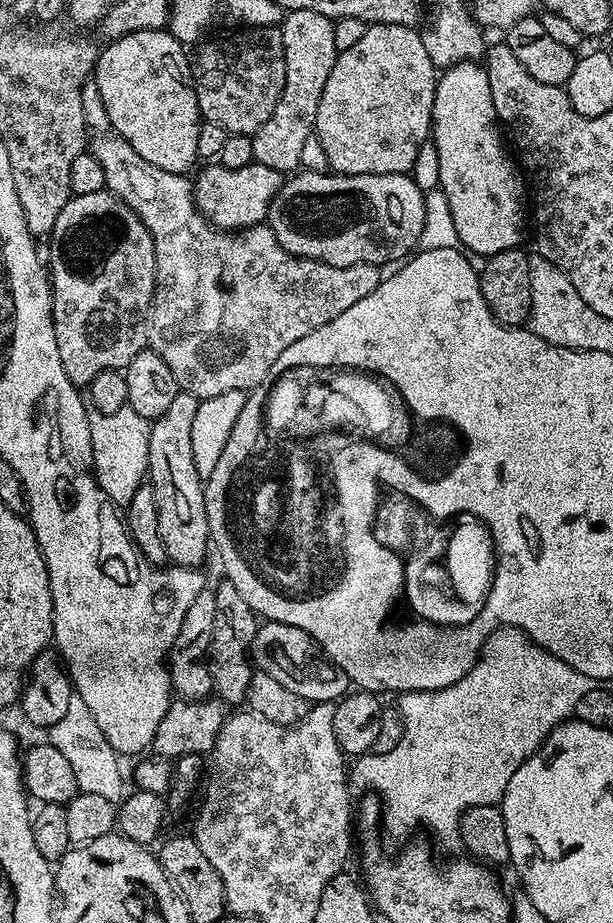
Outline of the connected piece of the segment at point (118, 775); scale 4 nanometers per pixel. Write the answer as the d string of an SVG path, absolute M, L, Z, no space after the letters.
M72 693L66 713L48 729L48 735L48 742L61 751L73 767L80 792L101 795L112 803L123 799L126 787L124 788L119 753L110 746L80 695Z

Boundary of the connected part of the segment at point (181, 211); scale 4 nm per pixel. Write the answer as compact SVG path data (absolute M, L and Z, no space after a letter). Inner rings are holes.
M96 134L91 137L90 151L98 158L106 173L106 189L117 196L150 230L154 238L156 255L156 294L152 297L152 313L148 316L148 348L160 355L162 362L170 366L170 374L179 382L183 391L194 394L200 400L214 398L214 394L226 394L226 390L251 390L261 387L268 376L270 366L285 355L297 343L304 341L310 330L334 322L338 314L350 310L350 306L362 302L366 294L374 294L382 279L382 272L375 264L358 266L330 266L321 260L295 256L285 250L274 238L267 223L255 228L245 228L242 234L217 230L205 220L199 209L188 208L188 192L180 184L181 173L164 176L166 170L156 172L154 162L146 162L130 142L115 134ZM204 340L237 340L240 348L234 355L240 359L234 366L226 358L220 364L208 364L204 357Z

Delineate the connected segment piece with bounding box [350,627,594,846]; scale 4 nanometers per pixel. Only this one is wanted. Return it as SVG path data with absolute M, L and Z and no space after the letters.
M500 628L497 632L492 632L490 634L490 638L485 642L484 645L481 646L479 653L476 657L476 661L474 662L474 666L464 677L461 678L458 682L454 682L454 686L446 686L442 690L430 690L429 692L402 692L399 693L398 696L398 707L400 710L400 717L402 718L402 722L404 723L404 733L402 734L402 738L398 742L398 746L394 746L394 750L386 750L386 754L365 754L359 759L355 761L356 764L351 765L350 768L350 776L353 781L356 780L361 784L362 787L368 788L364 790L371 790L378 797L379 803L383 805L382 808L382 828L385 828L386 831L389 832L392 836L404 836L407 834L411 828L416 828L419 824L425 824L426 827L429 828L430 831L433 832L434 835L437 836L438 839L441 840L444 844L454 844L454 846L460 844L460 819L462 818L462 814L468 809L473 808L474 806L490 806L491 804L499 805L501 801L504 799L504 795L506 794L506 786L510 786L510 778L514 778L514 770L518 770L518 766L522 766L522 762L526 758L530 758L537 750L540 748L540 744L543 740L550 735L553 730L556 728L557 724L564 723L565 720L569 719L575 713L576 707L578 706L578 702L582 699L582 694L586 694L586 690L590 690L594 686L594 681L591 680L586 674L579 672L578 670L574 670L570 666L566 666L566 662L562 662L558 658L554 658L554 654L550 654L545 648L540 648L539 645L534 644L531 638L528 636L528 633L524 631L522 628Z

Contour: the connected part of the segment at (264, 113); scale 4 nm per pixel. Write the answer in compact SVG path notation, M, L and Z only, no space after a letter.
M241 27L205 39L195 45L190 63L201 117L214 122L214 126L222 126L228 135L252 137L270 119L270 114L274 114L286 78L286 58L279 27Z

